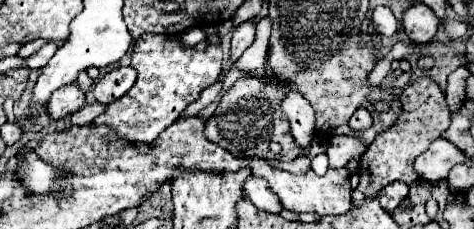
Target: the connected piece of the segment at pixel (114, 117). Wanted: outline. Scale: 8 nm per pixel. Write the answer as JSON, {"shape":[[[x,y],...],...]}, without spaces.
{"shape":[[[215,25],[207,29],[205,39],[209,41],[209,49],[183,49],[177,37],[169,35],[151,35],[143,33],[139,41],[135,41],[131,67],[137,69],[137,83],[131,87],[127,95],[107,105],[107,111],[95,119],[97,125],[109,125],[117,131],[119,137],[129,141],[151,143],[159,137],[163,129],[173,125],[183,113],[183,109],[199,99],[199,93],[213,85],[221,72],[223,51],[221,37]]]}

